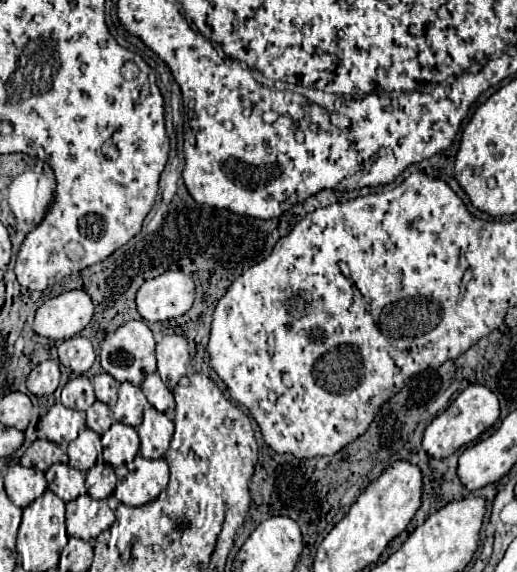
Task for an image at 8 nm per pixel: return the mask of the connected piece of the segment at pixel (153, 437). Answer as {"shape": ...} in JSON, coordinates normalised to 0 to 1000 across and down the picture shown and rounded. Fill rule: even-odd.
{"shape":[[[292,708],[280,712],[277,740],[265,747],[273,767],[273,792],[284,802],[308,802],[327,785],[327,771],[335,764],[335,736],[327,736],[315,722],[304,722]]]}

